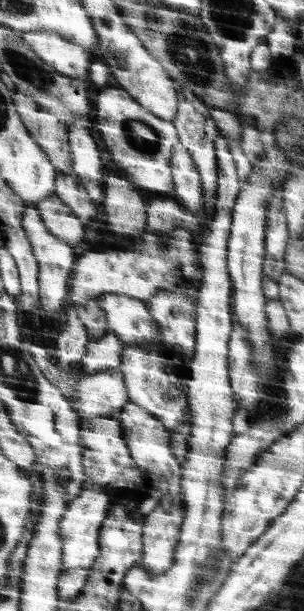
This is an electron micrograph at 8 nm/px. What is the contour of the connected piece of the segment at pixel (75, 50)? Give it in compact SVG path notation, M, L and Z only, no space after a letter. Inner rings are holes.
M39 30L39 32L25 32L23 36L27 44L31 44L35 52L43 56L43 60L47 60L65 76L83 80L89 74L89 60L91 60L89 54L81 46L59 36L59 32Z

